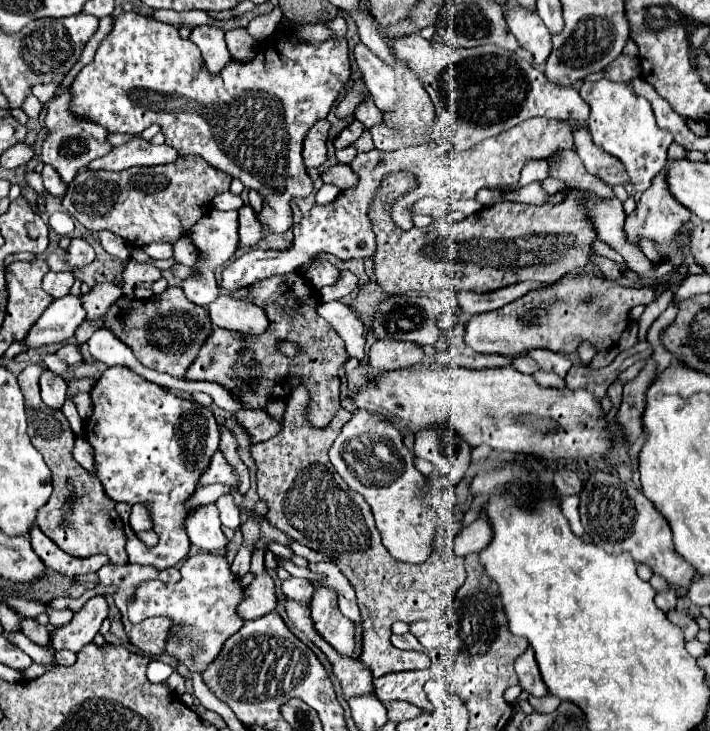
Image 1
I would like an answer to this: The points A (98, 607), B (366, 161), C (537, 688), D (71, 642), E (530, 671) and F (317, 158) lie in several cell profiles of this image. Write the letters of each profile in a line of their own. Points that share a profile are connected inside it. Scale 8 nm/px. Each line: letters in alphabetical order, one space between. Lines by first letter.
A D
B
C E
F

